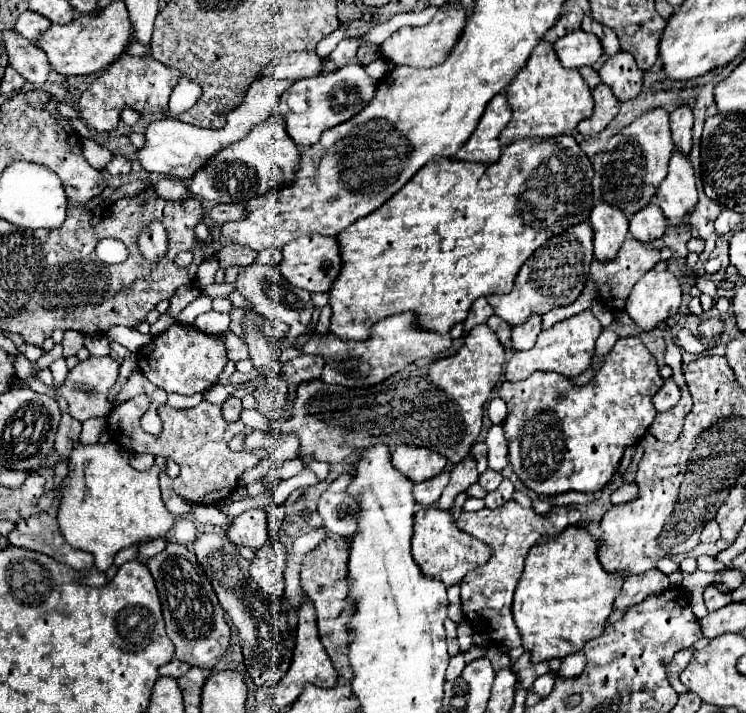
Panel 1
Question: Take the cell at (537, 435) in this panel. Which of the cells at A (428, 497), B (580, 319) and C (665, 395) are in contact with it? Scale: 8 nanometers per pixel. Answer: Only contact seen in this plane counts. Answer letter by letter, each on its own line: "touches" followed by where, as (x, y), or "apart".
A: apart
B: touches (536, 372)
C: touches (654, 395)

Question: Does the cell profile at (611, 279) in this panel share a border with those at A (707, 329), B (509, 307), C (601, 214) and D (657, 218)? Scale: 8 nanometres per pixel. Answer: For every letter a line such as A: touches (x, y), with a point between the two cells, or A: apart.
A: apart
B: touches (589, 270)
C: touches (616, 255)
D: touches (635, 238)

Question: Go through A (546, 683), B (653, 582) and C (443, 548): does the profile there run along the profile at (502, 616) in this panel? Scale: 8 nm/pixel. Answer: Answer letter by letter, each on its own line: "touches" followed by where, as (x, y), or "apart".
A: apart
B: apart
C: touches (481, 541)

